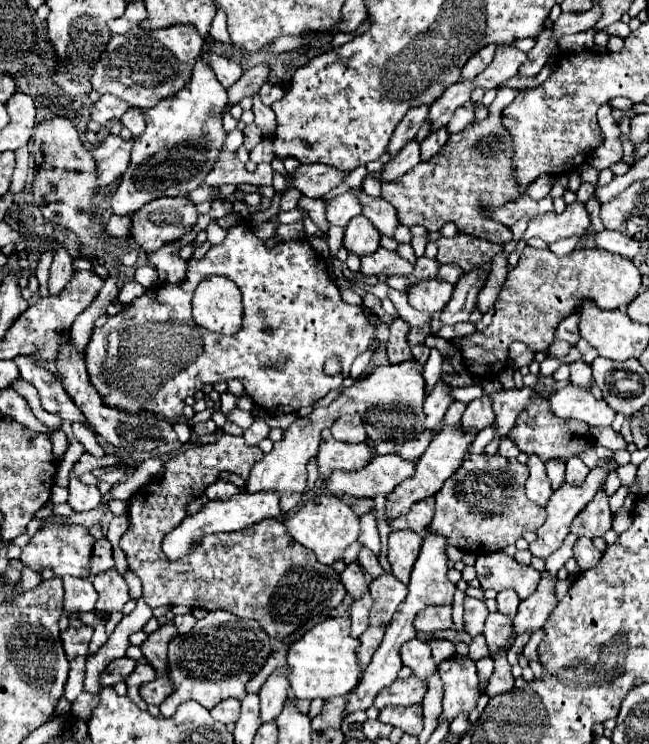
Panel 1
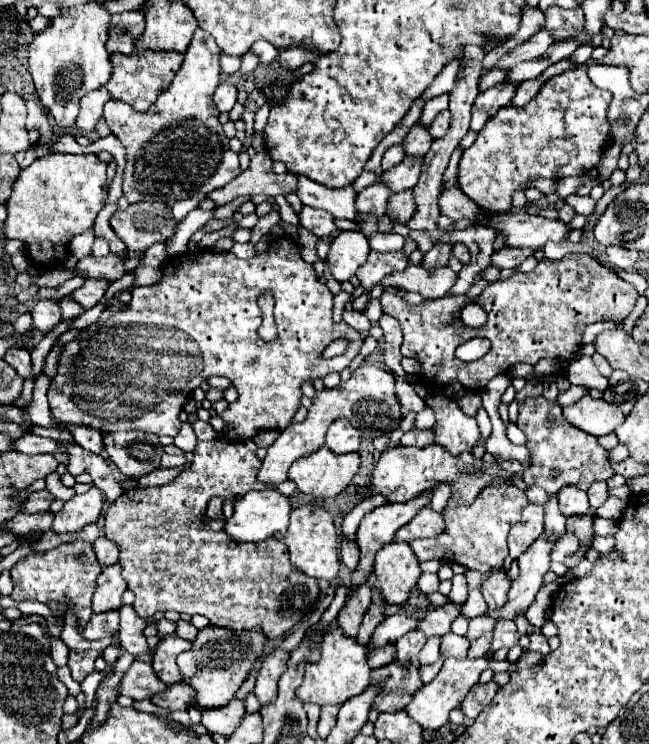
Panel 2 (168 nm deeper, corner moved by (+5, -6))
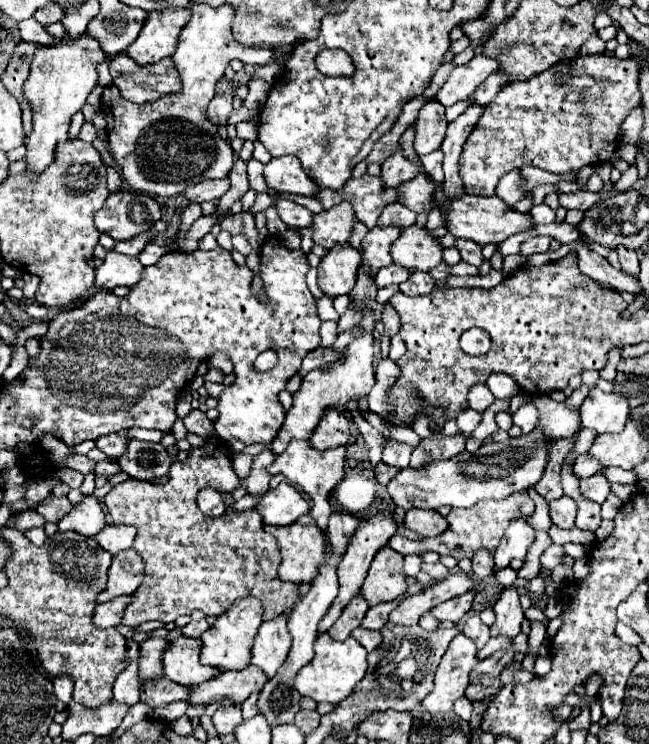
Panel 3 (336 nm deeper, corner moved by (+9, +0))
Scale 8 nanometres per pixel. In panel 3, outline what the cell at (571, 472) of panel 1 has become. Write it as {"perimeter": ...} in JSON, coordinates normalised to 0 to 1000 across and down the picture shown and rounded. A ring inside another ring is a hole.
{"perimeter":[[[866,665],[863,671],[847,673],[847,695],[851,695],[851,703],[857,703],[860,708],[881,708],[888,695],[884,671]]]}

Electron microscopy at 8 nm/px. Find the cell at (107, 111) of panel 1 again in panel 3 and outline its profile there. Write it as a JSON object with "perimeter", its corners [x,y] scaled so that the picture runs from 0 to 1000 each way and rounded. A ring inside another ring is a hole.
{"perimeter":[[[296,7],[296,26],[277,42],[274,66],[265,82],[274,93],[280,122],[253,128],[240,136],[210,141],[191,130],[179,114],[160,117],[160,157],[166,165],[166,190],[173,208],[188,227],[191,246],[210,259],[237,265],[271,265],[287,251],[317,241],[351,238],[361,222],[357,198],[339,184],[330,165],[320,163],[314,144],[330,130],[330,114],[345,101],[357,79],[373,79],[379,87],[410,87],[419,79],[419,66],[398,60],[373,60],[357,50],[357,9]]]}

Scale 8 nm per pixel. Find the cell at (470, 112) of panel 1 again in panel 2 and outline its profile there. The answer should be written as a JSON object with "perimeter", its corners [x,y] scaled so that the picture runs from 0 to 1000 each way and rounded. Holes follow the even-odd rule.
{"perimeter":[[[678,149],[678,152],[672,155],[672,160],[666,163],[666,168],[663,168],[659,176],[663,176],[666,187],[678,187],[678,184],[687,181],[690,171],[693,171],[693,149]]]}

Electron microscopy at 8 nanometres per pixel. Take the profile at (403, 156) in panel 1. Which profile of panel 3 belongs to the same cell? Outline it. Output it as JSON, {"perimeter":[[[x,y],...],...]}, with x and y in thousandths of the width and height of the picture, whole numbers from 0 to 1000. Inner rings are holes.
{"perimeter":[[[527,270],[524,276],[515,276],[502,286],[484,292],[487,302],[478,305],[484,308],[484,324],[502,335],[508,335],[518,327],[533,327],[542,316],[545,300],[552,297],[549,284],[536,270]]]}

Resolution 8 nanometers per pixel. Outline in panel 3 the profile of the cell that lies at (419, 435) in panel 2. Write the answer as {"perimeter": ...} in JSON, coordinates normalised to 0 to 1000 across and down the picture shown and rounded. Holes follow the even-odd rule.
{"perimeter":[[[598,593],[595,601],[592,601],[592,609],[589,609],[589,620],[598,622],[598,625],[607,625],[607,628],[622,630],[632,622],[632,609],[635,609],[635,601],[632,598]]]}

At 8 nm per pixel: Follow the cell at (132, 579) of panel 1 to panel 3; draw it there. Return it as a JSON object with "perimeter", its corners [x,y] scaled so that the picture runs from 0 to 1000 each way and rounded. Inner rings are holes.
{"perimeter":[[[225,859],[216,864],[216,915],[250,910],[250,872],[259,870],[256,859]]]}

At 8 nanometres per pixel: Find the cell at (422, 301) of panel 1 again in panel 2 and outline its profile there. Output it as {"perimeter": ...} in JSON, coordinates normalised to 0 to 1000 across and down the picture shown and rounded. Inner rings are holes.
{"perimeter":[[[629,353],[629,359],[622,364],[598,370],[592,375],[592,380],[616,383],[626,391],[641,391],[641,394],[653,397],[656,402],[678,402],[703,380],[703,367],[690,356],[672,359],[672,362],[656,362],[650,356]]]}

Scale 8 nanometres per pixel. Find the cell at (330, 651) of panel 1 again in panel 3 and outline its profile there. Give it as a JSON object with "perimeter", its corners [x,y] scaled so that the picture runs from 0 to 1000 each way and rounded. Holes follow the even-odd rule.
{"perimeter":[[[496,851],[487,859],[484,886],[468,899],[462,899],[462,905],[456,907],[453,921],[456,921],[456,926],[465,937],[478,937],[487,945],[505,942],[505,945],[518,948],[521,942],[527,942],[530,937],[536,937],[542,931],[542,926],[549,923],[552,915],[561,913],[564,899],[567,899],[564,880],[567,878],[561,875],[561,870],[549,859],[536,856],[533,862],[518,862],[505,851]]]}

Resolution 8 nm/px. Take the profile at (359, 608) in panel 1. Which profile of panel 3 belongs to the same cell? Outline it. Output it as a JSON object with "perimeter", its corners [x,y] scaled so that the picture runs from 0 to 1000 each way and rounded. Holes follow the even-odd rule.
{"perimeter":[[[598,808],[598,810],[586,810],[586,813],[576,813],[564,821],[564,829],[558,832],[555,843],[558,845],[573,845],[573,848],[586,848],[595,835],[598,835],[598,827],[604,819],[610,819],[613,808]]]}

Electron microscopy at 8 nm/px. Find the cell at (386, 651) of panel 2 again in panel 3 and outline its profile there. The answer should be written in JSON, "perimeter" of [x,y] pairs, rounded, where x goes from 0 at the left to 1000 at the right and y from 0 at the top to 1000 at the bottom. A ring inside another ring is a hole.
{"perimeter":[[[545,845],[542,848],[542,856],[567,875],[567,878],[573,878],[576,872],[582,872],[586,870],[586,864],[589,864],[589,851],[586,848],[567,848],[567,845]]]}

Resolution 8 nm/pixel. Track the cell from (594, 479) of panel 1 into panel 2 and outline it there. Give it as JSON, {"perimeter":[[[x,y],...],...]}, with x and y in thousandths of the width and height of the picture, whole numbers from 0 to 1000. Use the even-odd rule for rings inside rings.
{"perimeter":[[[832,722],[820,735],[801,746],[801,773],[789,781],[783,794],[783,810],[770,816],[770,821],[755,821],[755,829],[761,832],[795,832],[798,827],[807,827],[814,816],[820,813],[829,792],[835,789],[835,776],[847,765],[847,741],[854,730]]]}

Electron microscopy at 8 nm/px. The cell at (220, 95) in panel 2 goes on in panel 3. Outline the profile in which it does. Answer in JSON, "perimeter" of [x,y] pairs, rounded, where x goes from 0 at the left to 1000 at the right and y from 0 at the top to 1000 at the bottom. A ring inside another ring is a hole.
{"perimeter":[[[354,125],[333,128],[320,141],[320,160],[330,168],[348,168],[354,152],[357,152],[357,128]]]}

